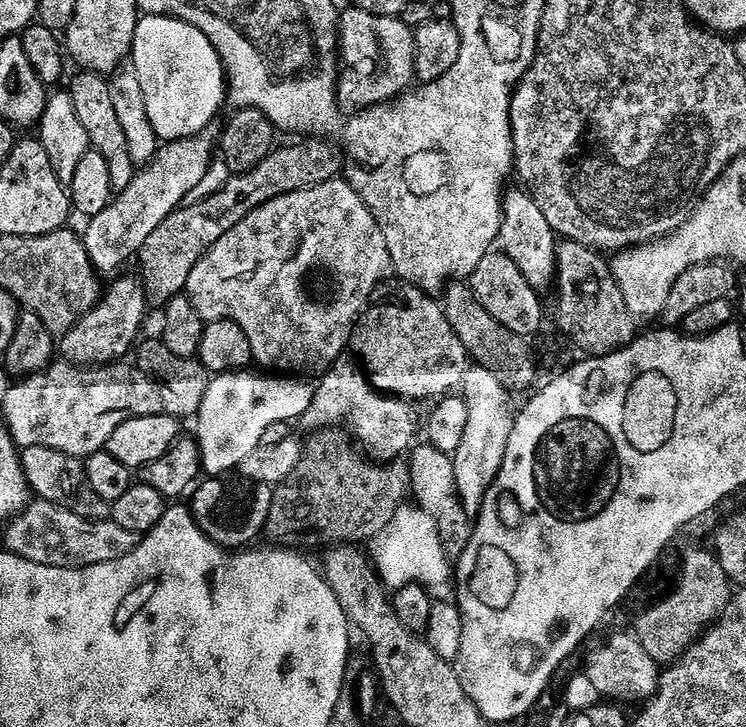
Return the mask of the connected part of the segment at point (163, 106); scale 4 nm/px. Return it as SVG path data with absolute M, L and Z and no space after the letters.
M145 15L137 23L130 64L142 82L142 94L146 94L146 114L150 118L150 126L154 126L157 141L190 140L203 133L200 131L208 122L208 112L200 105L200 64L196 61L196 52L192 48L208 47L208 39L206 34L202 34L202 30L198 30L193 24L173 20L170 16Z

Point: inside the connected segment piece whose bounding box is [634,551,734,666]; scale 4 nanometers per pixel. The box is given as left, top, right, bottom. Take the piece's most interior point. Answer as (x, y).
(704, 593)

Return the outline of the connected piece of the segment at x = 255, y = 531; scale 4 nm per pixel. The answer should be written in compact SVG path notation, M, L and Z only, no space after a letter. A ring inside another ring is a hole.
M243 478L235 479L208 480L191 493L192 516L200 527L199 535L212 541L221 550L240 548L243 544L250 543L256 535L259 537L270 514L273 485L254 484L251 480Z

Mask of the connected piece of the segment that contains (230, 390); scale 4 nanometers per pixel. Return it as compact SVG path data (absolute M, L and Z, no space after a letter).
M237 370L222 373L213 377L204 396L200 413L196 417L199 424L196 439L200 445L200 454L204 460L210 458L230 458L232 462L239 462L248 458L256 448L260 447L260 440L266 429L276 423L291 423L299 421L313 402L316 387L313 383L302 382L300 378L290 376L271 376L250 373L250 370Z

